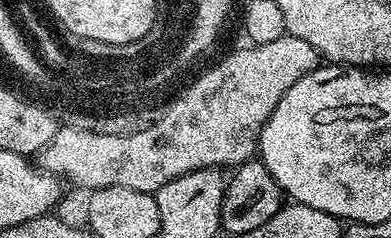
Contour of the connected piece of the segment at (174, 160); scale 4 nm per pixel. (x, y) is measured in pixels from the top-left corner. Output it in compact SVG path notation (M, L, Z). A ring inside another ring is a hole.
M287 32L270 44L248 44L245 47L245 50L236 50L233 54L226 55L221 62L214 63L212 67L209 65L203 72L198 73L187 93L180 97L178 106L171 110L171 114L144 131L130 135L104 135L61 125L54 140L50 140L50 144L46 144L38 155L40 169L47 170L65 183L73 182L76 186L85 186L85 191L88 192L121 186L155 194L162 188L162 184L170 184L170 180L186 176L186 172L225 168L224 166L235 168L249 161L257 153L260 133L266 120L270 120L274 108L278 108L278 100L282 100L282 96L286 96L286 92L290 92L290 88L294 88L294 84L298 84L302 76L316 69L318 53L310 44L306 44L306 40L298 40L298 36Z

